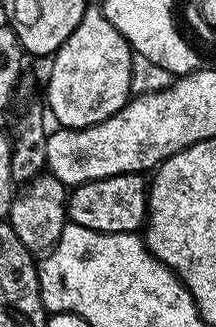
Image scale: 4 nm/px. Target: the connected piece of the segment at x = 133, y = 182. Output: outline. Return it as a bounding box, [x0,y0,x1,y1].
[67,173,148,232]

